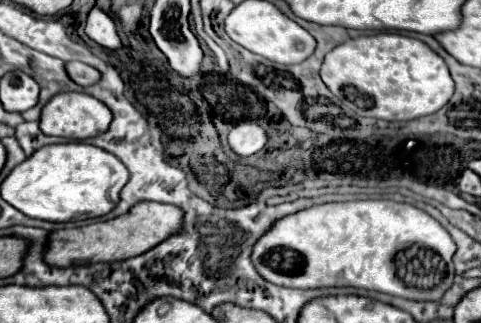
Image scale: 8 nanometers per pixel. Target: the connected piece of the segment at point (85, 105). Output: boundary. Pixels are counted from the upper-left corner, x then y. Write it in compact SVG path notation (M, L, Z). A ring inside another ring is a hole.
M60 93L60 95L54 95L44 105L42 117L40 117L40 131L50 137L82 141L82 139L102 135L108 129L110 121L112 121L112 113L106 109L106 105L96 101L94 97L86 93Z

